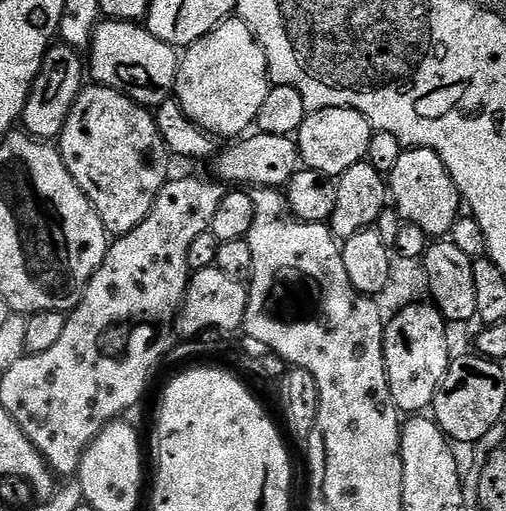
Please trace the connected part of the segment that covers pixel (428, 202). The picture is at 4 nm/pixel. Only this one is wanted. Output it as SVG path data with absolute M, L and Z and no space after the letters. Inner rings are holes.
M427 148L402 150L397 163L387 174L387 180L390 202L402 222L419 227L433 239L450 234L461 213L462 195L435 151Z

